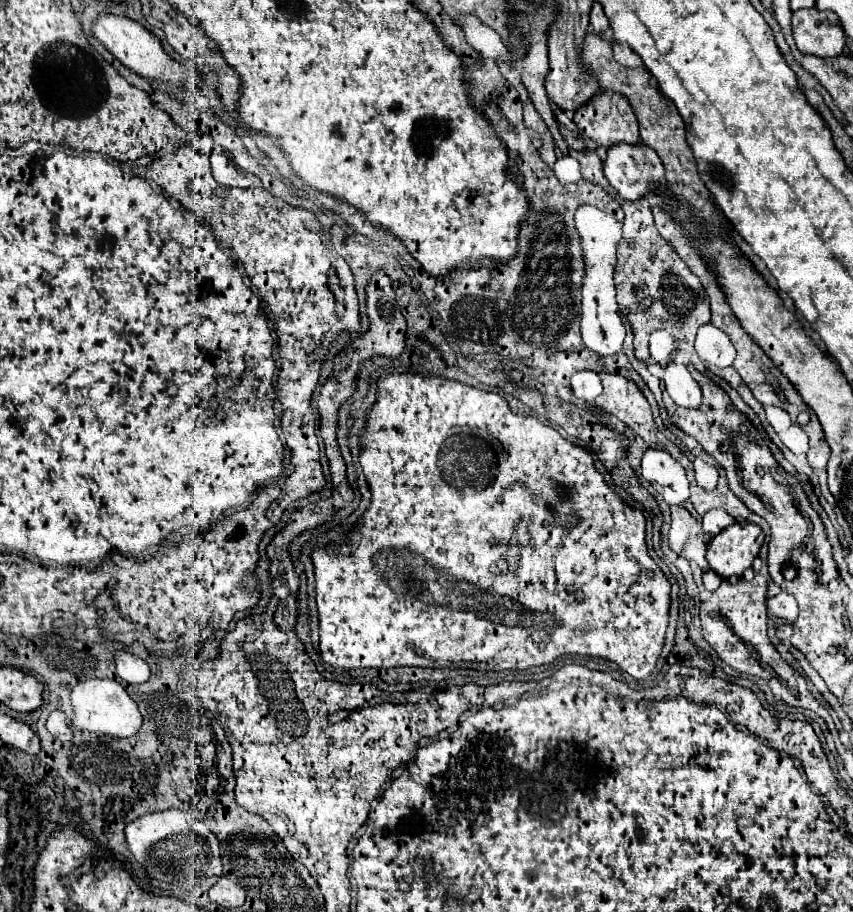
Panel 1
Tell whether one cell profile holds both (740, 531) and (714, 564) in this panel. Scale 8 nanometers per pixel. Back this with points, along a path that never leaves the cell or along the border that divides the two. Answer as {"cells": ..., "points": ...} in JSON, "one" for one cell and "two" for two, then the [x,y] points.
{"cells":"one","points":[[735,553]]}

